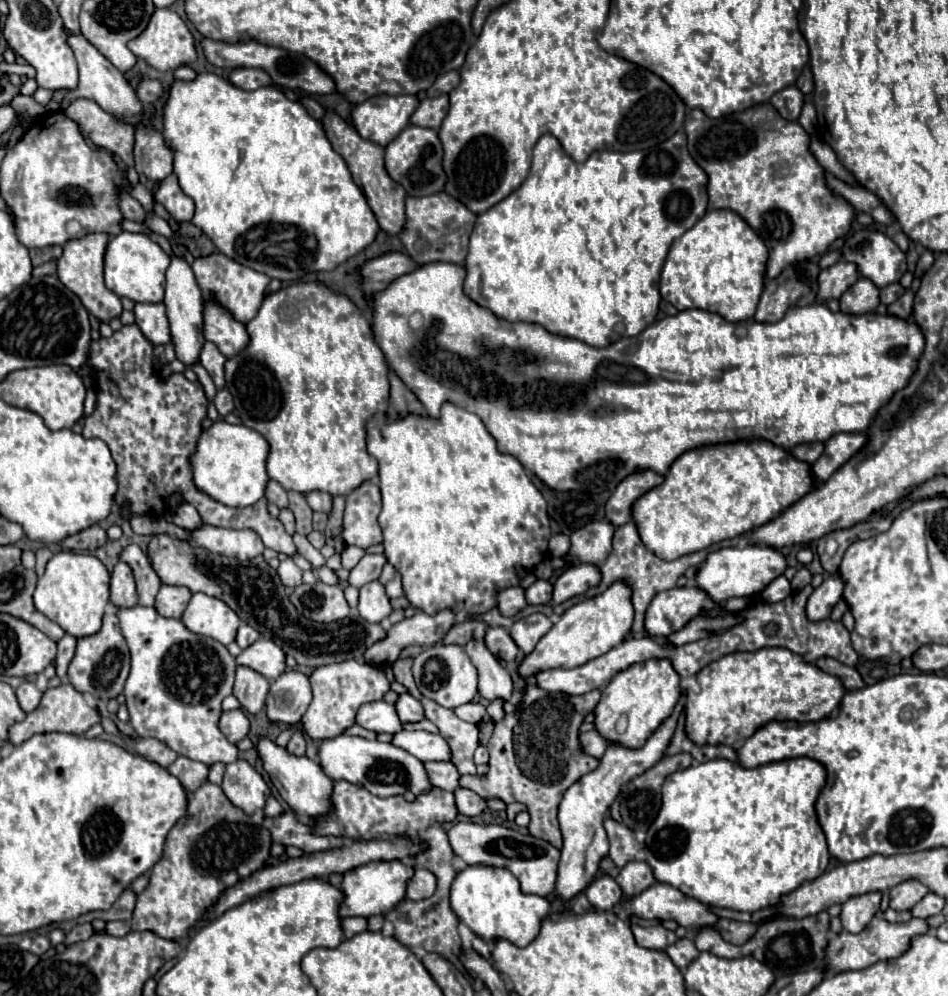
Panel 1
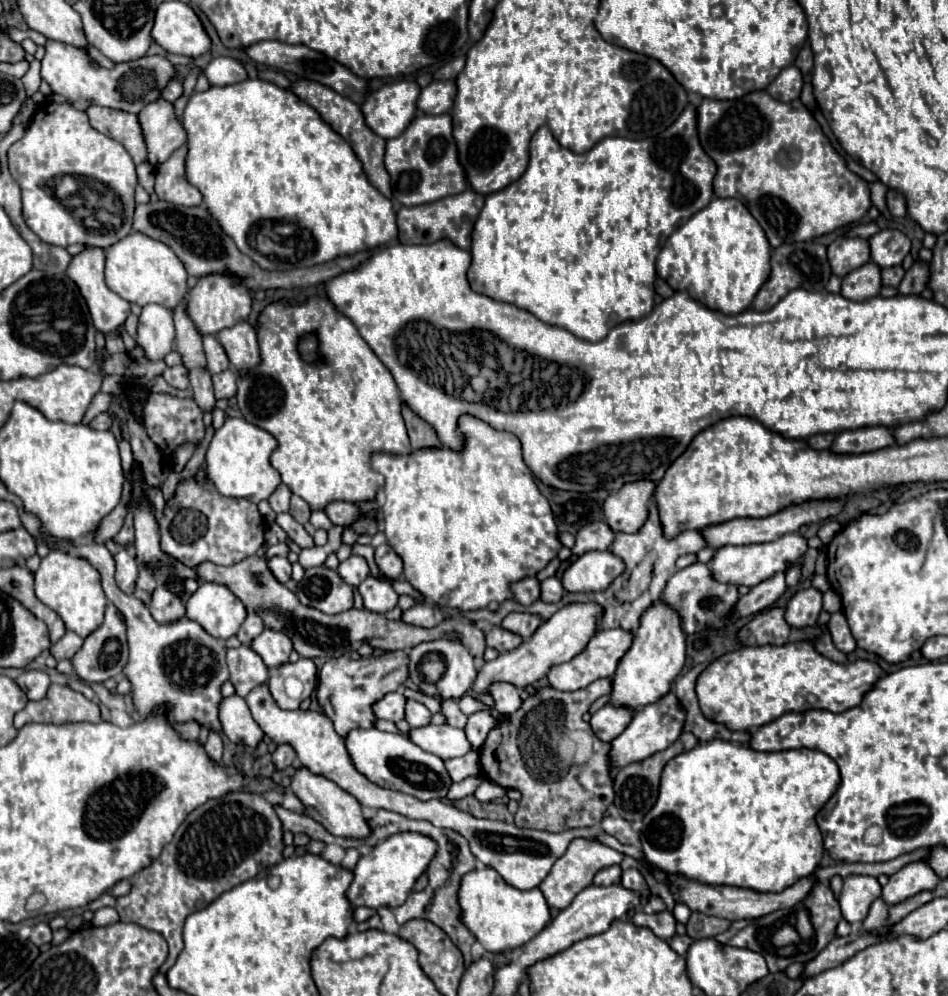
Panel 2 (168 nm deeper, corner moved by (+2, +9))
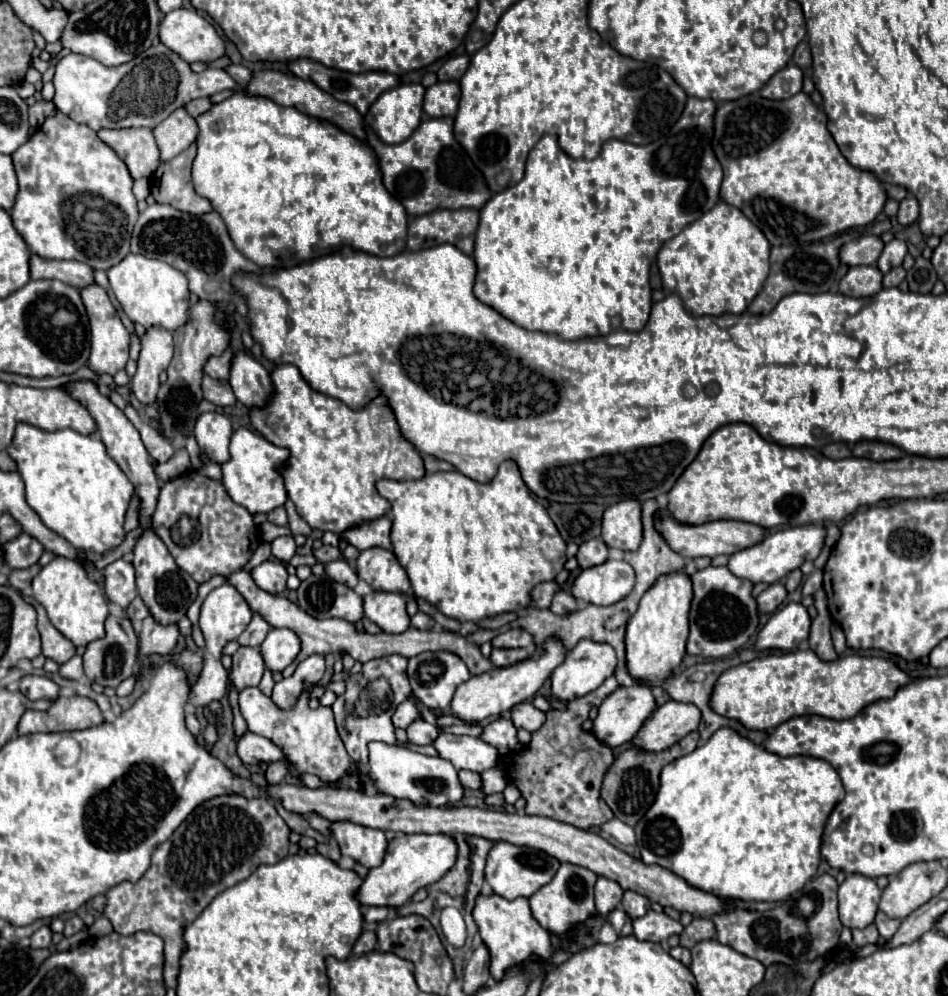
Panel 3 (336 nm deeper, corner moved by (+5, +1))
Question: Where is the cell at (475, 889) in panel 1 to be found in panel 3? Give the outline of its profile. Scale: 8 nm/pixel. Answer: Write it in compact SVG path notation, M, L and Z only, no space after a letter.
M492 894L490 898L478 896L474 908L474 920L480 928L480 936L484 944L490 950L490 974L494 976L494 980L502 980L502 976L510 968L522 968L524 962L530 958L530 954L538 956L538 964L542 968L552 966L554 948L550 942L550 934L534 920L526 898L506 900L496 894Z

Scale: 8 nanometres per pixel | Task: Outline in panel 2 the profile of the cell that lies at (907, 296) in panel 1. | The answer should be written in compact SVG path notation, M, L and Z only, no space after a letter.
M915 262L907 272L905 272L905 278L901 280L899 284L899 294L905 294L905 296L911 296L911 294L921 294L921 290L925 288L927 284L927 278L929 278L929 264L925 262Z

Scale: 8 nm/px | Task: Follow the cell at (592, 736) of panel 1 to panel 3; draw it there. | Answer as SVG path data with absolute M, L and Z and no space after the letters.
M632 684L632 686L618 686L600 706L598 706L598 716L592 726L592 734L606 746L618 748L626 742L630 742L642 724L650 718L650 714L656 710L656 700L652 696L652 690L646 684Z

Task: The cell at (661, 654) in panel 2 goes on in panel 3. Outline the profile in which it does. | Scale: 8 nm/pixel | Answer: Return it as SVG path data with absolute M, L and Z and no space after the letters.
M684 570L658 576L658 580L644 592L640 606L628 620L626 628L626 666L634 680L648 686L660 686L680 664L682 656L686 654L690 602L692 580Z

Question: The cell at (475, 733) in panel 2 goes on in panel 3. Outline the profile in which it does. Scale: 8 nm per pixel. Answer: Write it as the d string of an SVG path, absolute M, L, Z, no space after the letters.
M498 718L494 722L488 722L482 734L482 740L498 748L500 754L518 752L518 748L522 748L516 736L516 726L512 724L510 718Z

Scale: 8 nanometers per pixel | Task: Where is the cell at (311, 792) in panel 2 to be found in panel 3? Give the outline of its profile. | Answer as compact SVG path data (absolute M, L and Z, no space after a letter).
M334 822L332 834L344 856L354 858L366 868L376 868L382 864L388 846L388 838L382 830L358 826L352 822Z

